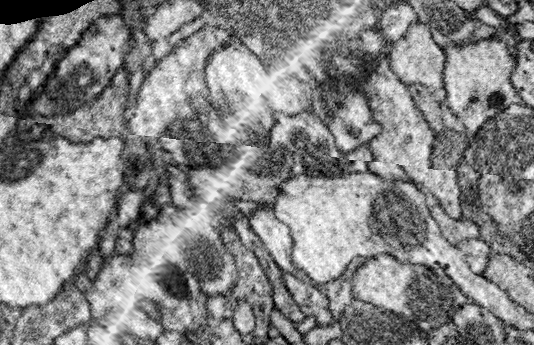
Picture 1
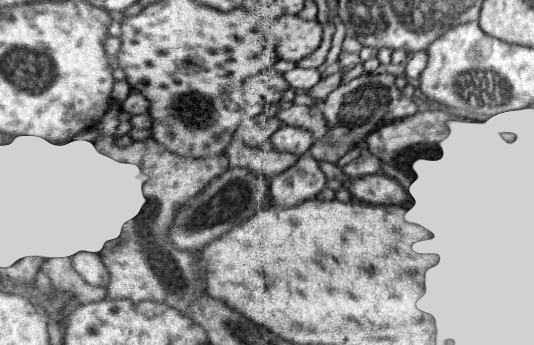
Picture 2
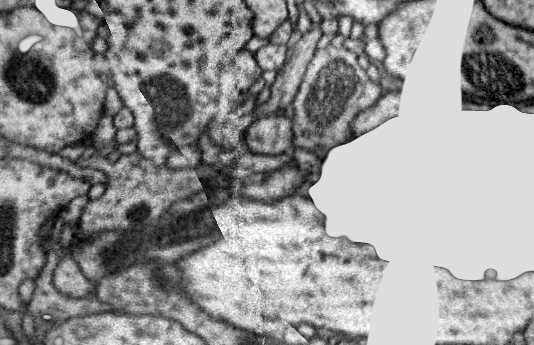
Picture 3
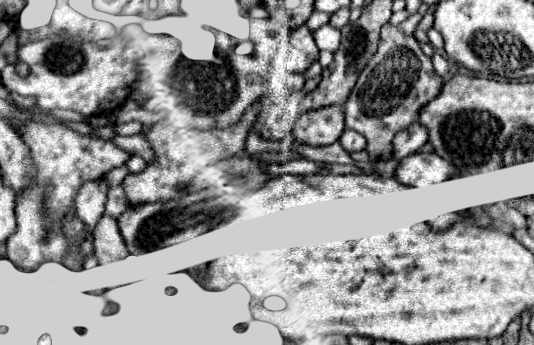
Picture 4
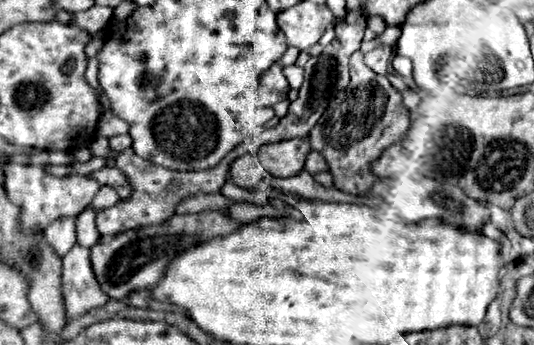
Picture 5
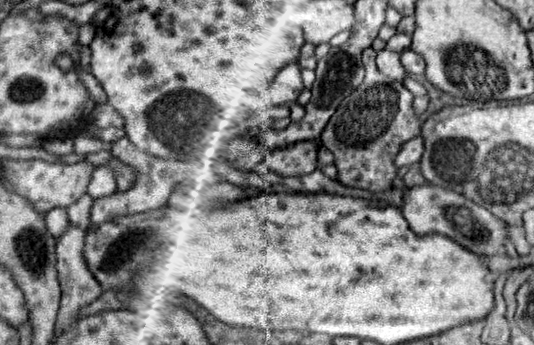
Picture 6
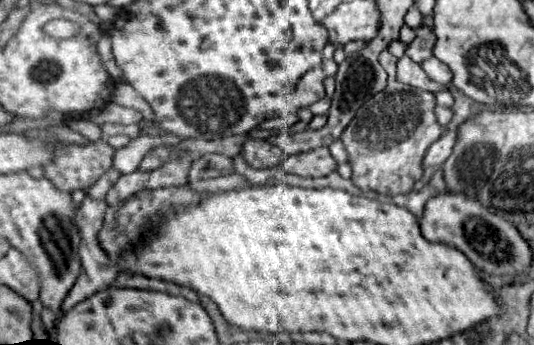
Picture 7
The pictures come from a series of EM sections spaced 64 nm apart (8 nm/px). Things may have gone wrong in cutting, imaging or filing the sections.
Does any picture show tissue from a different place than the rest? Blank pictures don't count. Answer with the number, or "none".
1

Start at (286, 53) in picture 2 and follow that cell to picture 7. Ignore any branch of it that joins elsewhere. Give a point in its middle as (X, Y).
(360, 20)

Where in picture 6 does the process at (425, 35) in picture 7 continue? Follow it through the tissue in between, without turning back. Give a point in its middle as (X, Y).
(402, 42)

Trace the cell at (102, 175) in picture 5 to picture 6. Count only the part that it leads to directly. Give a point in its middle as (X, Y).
(125, 175)

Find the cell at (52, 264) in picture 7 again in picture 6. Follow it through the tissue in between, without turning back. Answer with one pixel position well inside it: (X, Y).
(4, 225)

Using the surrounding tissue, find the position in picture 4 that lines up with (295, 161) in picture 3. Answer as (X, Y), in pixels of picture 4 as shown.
(344, 147)

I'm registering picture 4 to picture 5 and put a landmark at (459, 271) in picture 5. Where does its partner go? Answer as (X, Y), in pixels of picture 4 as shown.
(485, 279)

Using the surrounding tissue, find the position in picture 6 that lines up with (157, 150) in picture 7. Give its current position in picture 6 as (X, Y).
(133, 170)

